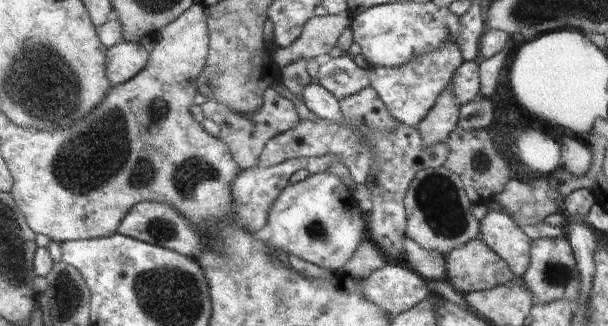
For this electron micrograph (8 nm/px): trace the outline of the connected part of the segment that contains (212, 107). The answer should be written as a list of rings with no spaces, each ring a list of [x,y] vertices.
[[[273,87],[267,88],[261,108],[257,112],[251,112],[251,114],[239,114],[233,108],[213,101],[203,103],[201,110],[205,119],[213,120],[221,126],[218,138],[221,138],[228,145],[229,152],[231,152],[233,160],[238,163],[239,168],[245,170],[257,167],[261,152],[264,152],[264,145],[273,139],[273,136],[289,131],[289,128],[295,128],[299,122],[299,116],[297,116],[293,102],[283,98],[277,90],[273,90]]]

